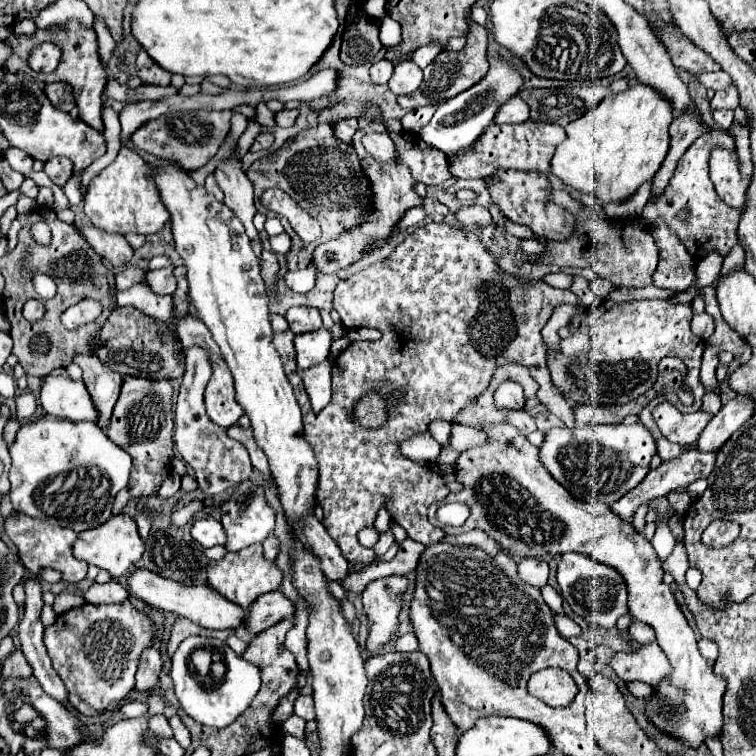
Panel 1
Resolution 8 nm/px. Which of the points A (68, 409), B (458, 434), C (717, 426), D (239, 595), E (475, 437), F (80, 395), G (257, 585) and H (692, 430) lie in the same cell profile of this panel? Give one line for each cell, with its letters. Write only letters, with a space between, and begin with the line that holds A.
A F
B E
C
D G
H

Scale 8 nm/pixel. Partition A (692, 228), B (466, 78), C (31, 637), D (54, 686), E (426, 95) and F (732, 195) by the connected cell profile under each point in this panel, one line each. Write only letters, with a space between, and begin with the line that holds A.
A
B E
C D
F

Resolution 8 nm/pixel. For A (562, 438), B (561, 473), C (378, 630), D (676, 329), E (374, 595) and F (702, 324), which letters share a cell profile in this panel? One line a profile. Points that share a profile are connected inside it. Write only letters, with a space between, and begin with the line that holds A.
A B
C E
D
F

